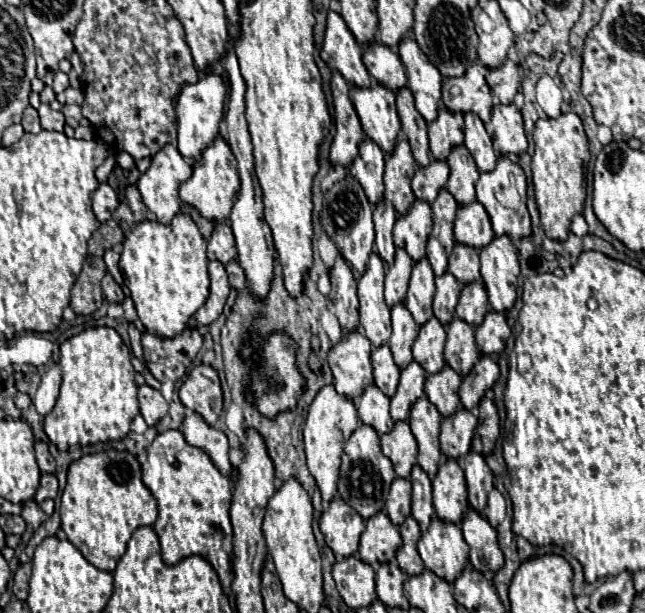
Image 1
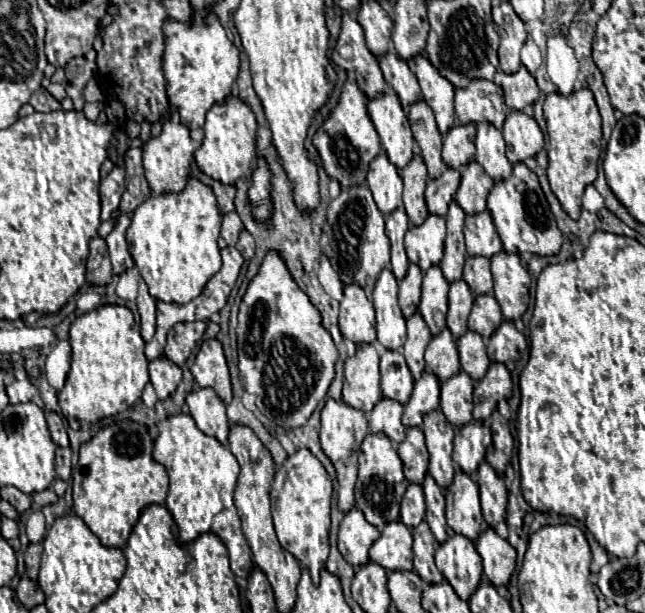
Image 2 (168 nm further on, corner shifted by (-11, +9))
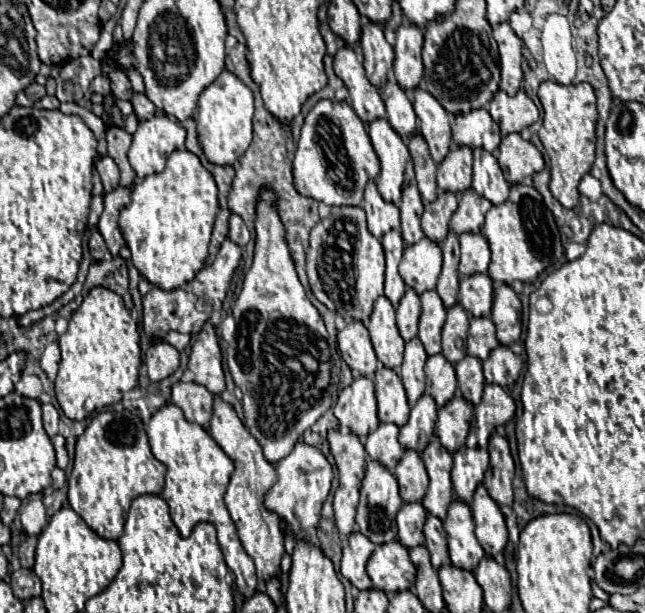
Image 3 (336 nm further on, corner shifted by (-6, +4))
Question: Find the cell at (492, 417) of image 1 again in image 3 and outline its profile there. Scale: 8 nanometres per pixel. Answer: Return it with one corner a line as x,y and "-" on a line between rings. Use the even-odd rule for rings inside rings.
492,435
490,439
490,469
484,477
484,487
488,495
498,503
498,507
510,507
512,497
512,477
514,477
514,461
510,455
508,441
500,435

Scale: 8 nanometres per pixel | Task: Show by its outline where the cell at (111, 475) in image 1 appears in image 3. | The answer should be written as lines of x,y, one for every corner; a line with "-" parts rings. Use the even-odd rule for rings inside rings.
108,409
108,411
98,413
76,441
74,467
68,477
68,501
70,501
70,507
100,537
118,539
122,535
122,527
124,527
126,513
130,509
132,499
136,499
144,493
158,495
164,485
164,475
166,475
166,467
152,455
142,419
128,409

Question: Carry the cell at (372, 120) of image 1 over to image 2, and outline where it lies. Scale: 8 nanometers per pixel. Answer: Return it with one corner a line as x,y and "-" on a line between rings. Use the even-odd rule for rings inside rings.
379,94
367,102
367,110
389,160
403,168
413,156
415,138
399,98
395,94

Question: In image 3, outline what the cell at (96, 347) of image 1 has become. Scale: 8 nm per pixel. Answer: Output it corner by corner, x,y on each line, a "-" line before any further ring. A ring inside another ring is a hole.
94,287
72,313
68,331
58,337
60,369
56,375
56,397
66,417
86,419
92,411
118,403
122,395
138,385
142,365
140,333
120,295
106,287

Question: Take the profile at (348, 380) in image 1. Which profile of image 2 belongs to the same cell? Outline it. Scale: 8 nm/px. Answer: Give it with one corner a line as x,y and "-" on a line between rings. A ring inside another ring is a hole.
363,344
357,354
345,360
345,382
343,382
343,402
369,412
379,400
379,354
373,344

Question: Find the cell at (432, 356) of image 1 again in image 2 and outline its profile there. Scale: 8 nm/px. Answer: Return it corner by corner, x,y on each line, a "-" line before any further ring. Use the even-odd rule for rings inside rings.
445,328
441,334
429,340
427,350
425,350
425,362
427,362
427,368
431,368
431,372
441,382
451,378
461,368
455,338
449,332
449,328

